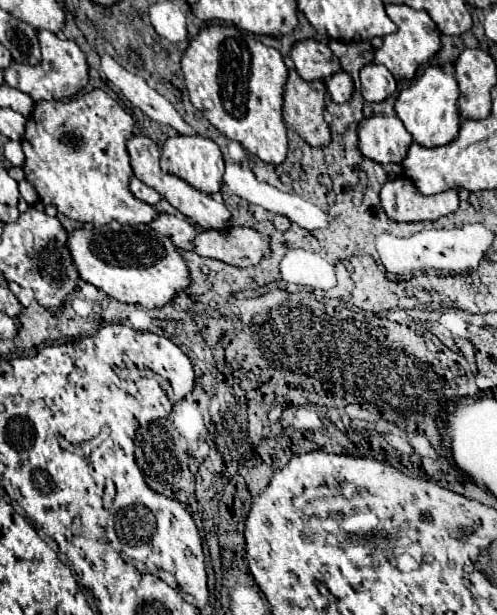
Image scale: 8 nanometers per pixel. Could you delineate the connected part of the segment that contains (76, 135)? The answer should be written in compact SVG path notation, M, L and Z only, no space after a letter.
M101 89L71 97L71 99L37 101L27 121L21 143L25 151L25 165L23 165L25 177L37 189L41 203L53 205L59 213L63 213L73 221L79 221L79 223L91 221L95 227L109 225L111 221L119 221L123 225L151 223L157 217L155 209L135 199L129 191L129 179L133 171L129 165L125 143L133 135L133 125L135 125L133 117L125 113L121 105Z

